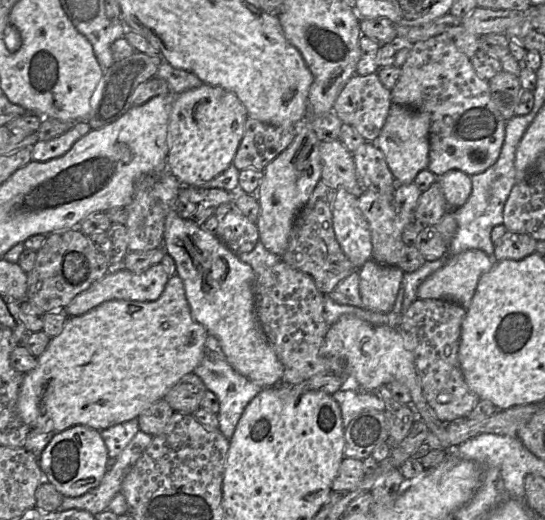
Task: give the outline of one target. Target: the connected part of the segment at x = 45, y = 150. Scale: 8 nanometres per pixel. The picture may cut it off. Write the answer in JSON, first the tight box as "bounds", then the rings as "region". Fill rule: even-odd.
{"bounds":[31,121,91,161],"region":[[[78,121],[64,134],[48,141],[38,141],[31,148],[33,161],[48,161],[64,155],[73,144],[91,131],[91,127],[85,121]]]}

